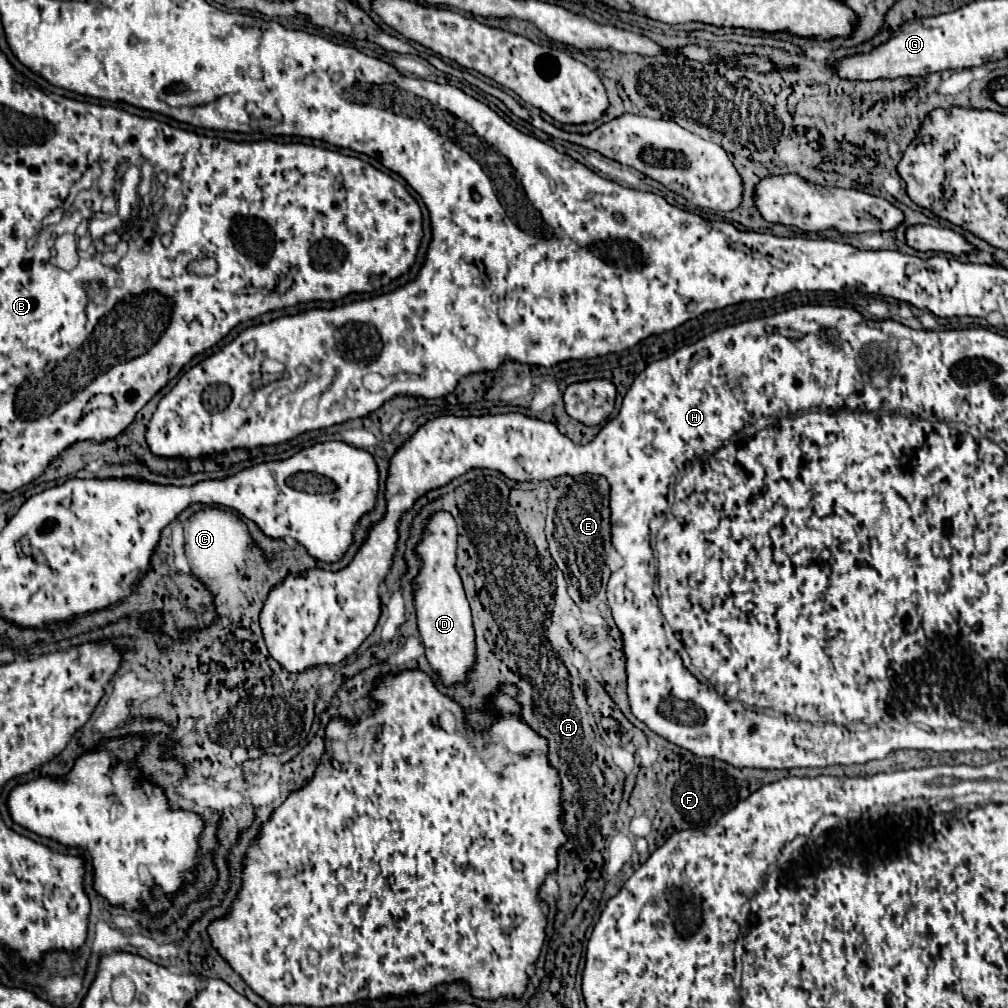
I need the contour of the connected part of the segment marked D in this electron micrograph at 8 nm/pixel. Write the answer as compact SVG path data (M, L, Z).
M440 510L428 518L424 538L414 548L416 556L420 558L420 570L412 580L418 630L422 644L426 648L428 662L440 674L446 686L462 682L466 678L466 672L476 662L470 606L456 570L456 540L458 540L456 520L452 518L452 514Z

